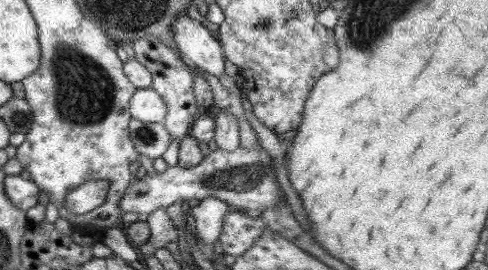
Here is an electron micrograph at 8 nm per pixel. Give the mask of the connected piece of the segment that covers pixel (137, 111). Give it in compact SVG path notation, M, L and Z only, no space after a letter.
M151 87L136 89L130 101L130 113L133 119L147 124L165 121L167 116L165 102Z

